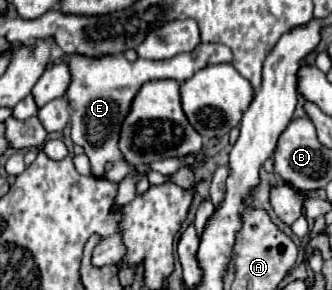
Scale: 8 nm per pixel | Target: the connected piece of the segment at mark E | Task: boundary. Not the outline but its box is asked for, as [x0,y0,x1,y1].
[50,43,232,181]

